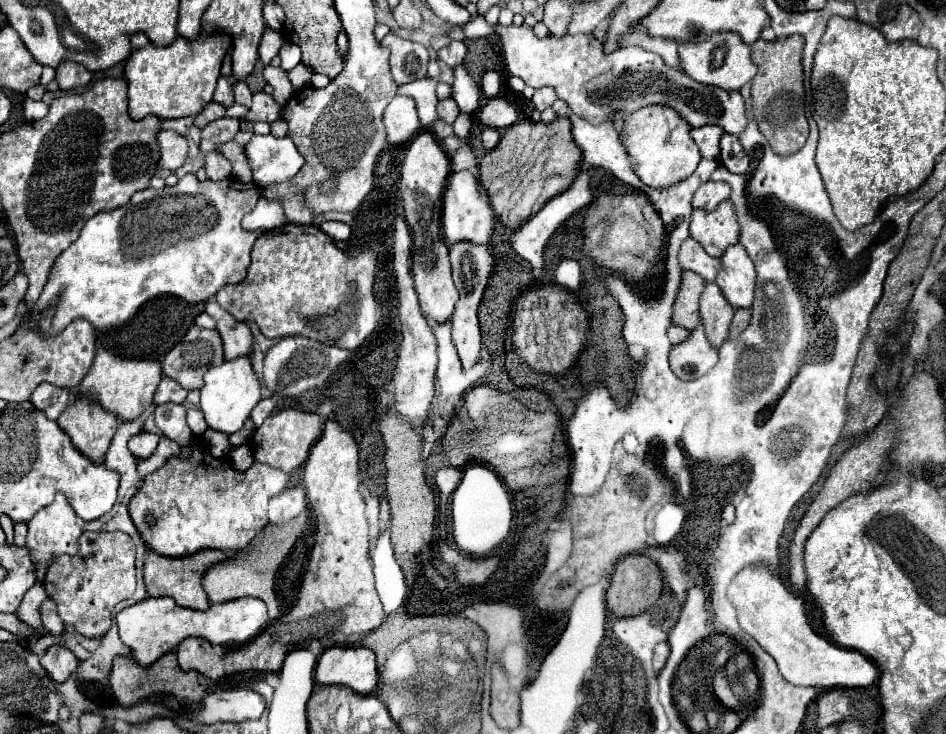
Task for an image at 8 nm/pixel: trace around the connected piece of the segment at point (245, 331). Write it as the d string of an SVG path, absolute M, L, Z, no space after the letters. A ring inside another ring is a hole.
M210 300L206 304L206 312L216 318L216 330L222 336L224 342L224 356L228 360L234 360L238 356L252 356L254 352L254 338L250 328L244 322L238 322L232 314L228 314L216 300Z

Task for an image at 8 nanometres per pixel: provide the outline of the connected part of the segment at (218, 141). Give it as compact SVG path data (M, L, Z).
M220 118L214 120L210 124L206 124L202 128L202 140L200 140L200 148L208 154L218 150L222 144L230 142L240 130L240 120L236 118Z

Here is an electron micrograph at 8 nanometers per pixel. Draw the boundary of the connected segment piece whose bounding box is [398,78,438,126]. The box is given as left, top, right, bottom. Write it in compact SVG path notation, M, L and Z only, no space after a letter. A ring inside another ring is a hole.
M422 78L422 80L410 82L410 84L402 84L398 88L398 94L406 94L416 100L416 106L420 108L422 126L430 126L430 122L434 122L438 118L438 114L436 114L438 98L434 92L436 84L438 84L438 80L434 80L434 78Z

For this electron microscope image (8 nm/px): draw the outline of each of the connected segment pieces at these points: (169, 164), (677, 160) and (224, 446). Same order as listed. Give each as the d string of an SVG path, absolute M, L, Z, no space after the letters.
M162 130L156 136L160 146L160 160L158 166L162 170L176 170L188 158L188 140L172 130Z
M664 106L640 108L628 120L624 120L618 130L634 172L650 188L668 190L670 186L692 176L700 162L698 146L688 134L690 126L688 122L680 122L680 114L676 114L676 110L668 110Z
M216 430L206 432L206 444L208 444L208 450L212 450L212 456L216 456L216 458L228 456L228 452L232 448L230 442L228 442L228 436L220 434Z

